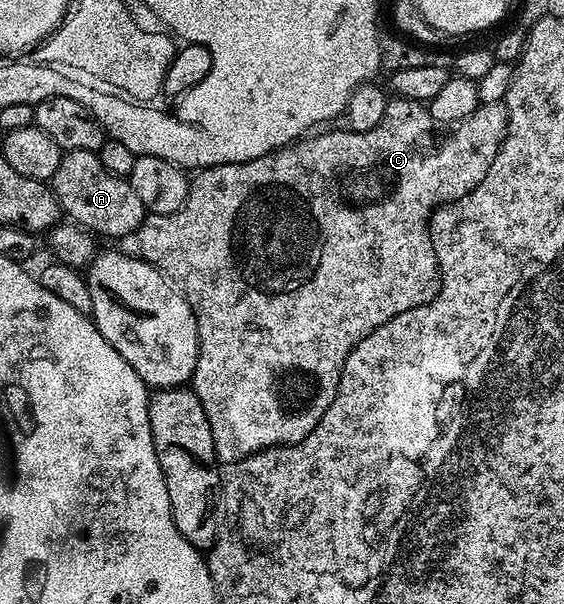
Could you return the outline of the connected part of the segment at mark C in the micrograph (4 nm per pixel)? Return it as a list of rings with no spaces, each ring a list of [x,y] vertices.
[[[393,96],[390,97],[389,103],[387,104],[387,112],[383,116],[383,120],[379,120],[379,124],[375,128],[371,128],[370,131],[359,132],[342,128],[342,130],[333,130],[330,134],[321,134],[318,138],[313,138],[314,136],[302,137],[296,142],[289,143],[288,146],[282,146],[272,150],[269,154],[252,158],[246,162],[228,162],[222,166],[208,166],[208,168],[200,171],[200,173],[192,179],[187,200],[174,214],[146,213],[143,224],[135,235],[135,241],[137,241],[138,246],[136,249],[139,251],[140,257],[150,262],[160,274],[165,275],[174,286],[180,289],[193,309],[193,315],[197,321],[197,363],[195,364],[195,372],[191,379],[191,388],[199,396],[199,400],[203,404],[203,412],[207,412],[207,420],[211,424],[211,436],[213,437],[213,447],[217,453],[218,463],[237,462],[240,458],[257,454],[259,451],[266,450],[272,446],[294,446],[297,442],[303,441],[306,436],[317,427],[319,420],[323,416],[323,412],[327,412],[331,400],[335,400],[335,392],[339,388],[339,380],[341,379],[341,369],[350,352],[356,348],[368,334],[375,332],[375,328],[379,328],[383,324],[387,324],[387,320],[399,316],[399,312],[407,312],[411,308],[419,308],[423,304],[427,304],[440,292],[441,269],[435,256],[433,235],[431,233],[433,211],[439,206],[444,206],[446,202],[454,202],[456,198],[467,196],[467,192],[474,190],[479,184],[479,180],[483,180],[483,176],[487,176],[487,168],[491,168],[491,164],[503,144],[505,134],[509,130],[509,111],[506,110],[504,105],[500,102],[482,104],[478,106],[474,114],[467,116],[462,122],[456,123],[451,130],[453,135],[451,135],[446,142],[439,143],[438,146],[433,146],[433,129],[435,129],[433,118],[429,115],[428,109],[426,109],[422,103],[411,100],[410,98],[398,98]]]

